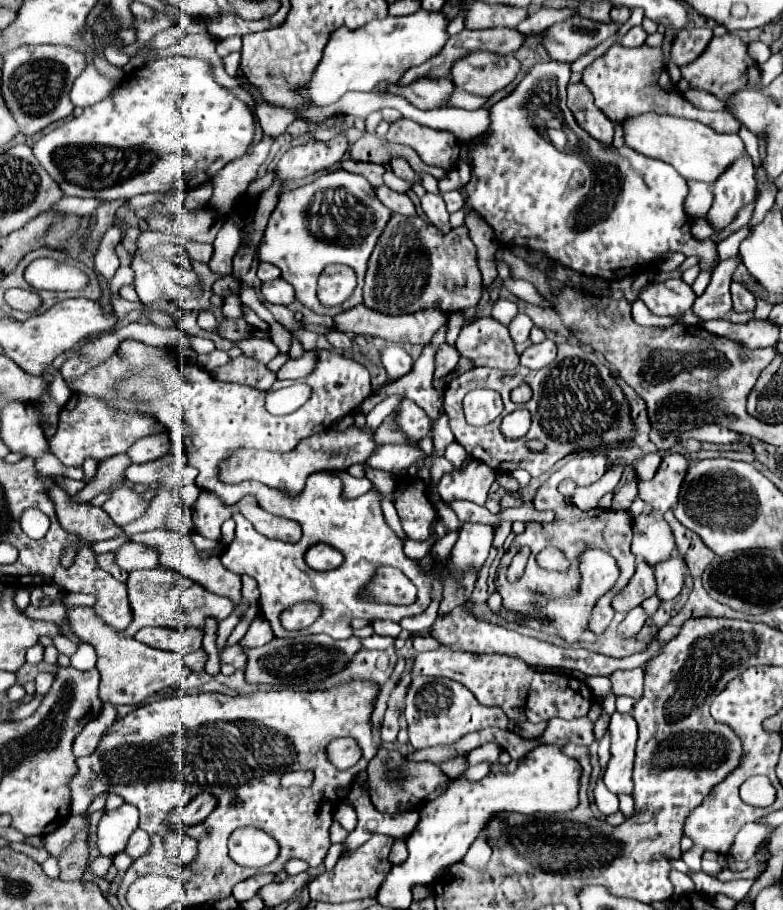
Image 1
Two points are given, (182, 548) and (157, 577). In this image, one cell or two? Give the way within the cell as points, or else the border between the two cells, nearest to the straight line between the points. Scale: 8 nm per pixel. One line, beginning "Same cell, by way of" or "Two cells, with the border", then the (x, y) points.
Two cells, with the border (160, 565), (178, 570), (181, 574), (198, 582), (203, 588), (206, 588), (213, 594), (230, 598), (234, 609)

